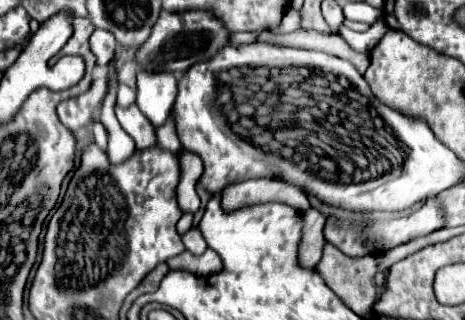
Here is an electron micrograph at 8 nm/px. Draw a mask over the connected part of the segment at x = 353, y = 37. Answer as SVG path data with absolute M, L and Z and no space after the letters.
M378 20L378 24L370 26L366 32L354 32L348 30L346 26L340 26L340 36L358 52L366 52L370 54L374 50L374 46L380 42L380 38L386 34L386 24L384 20Z

